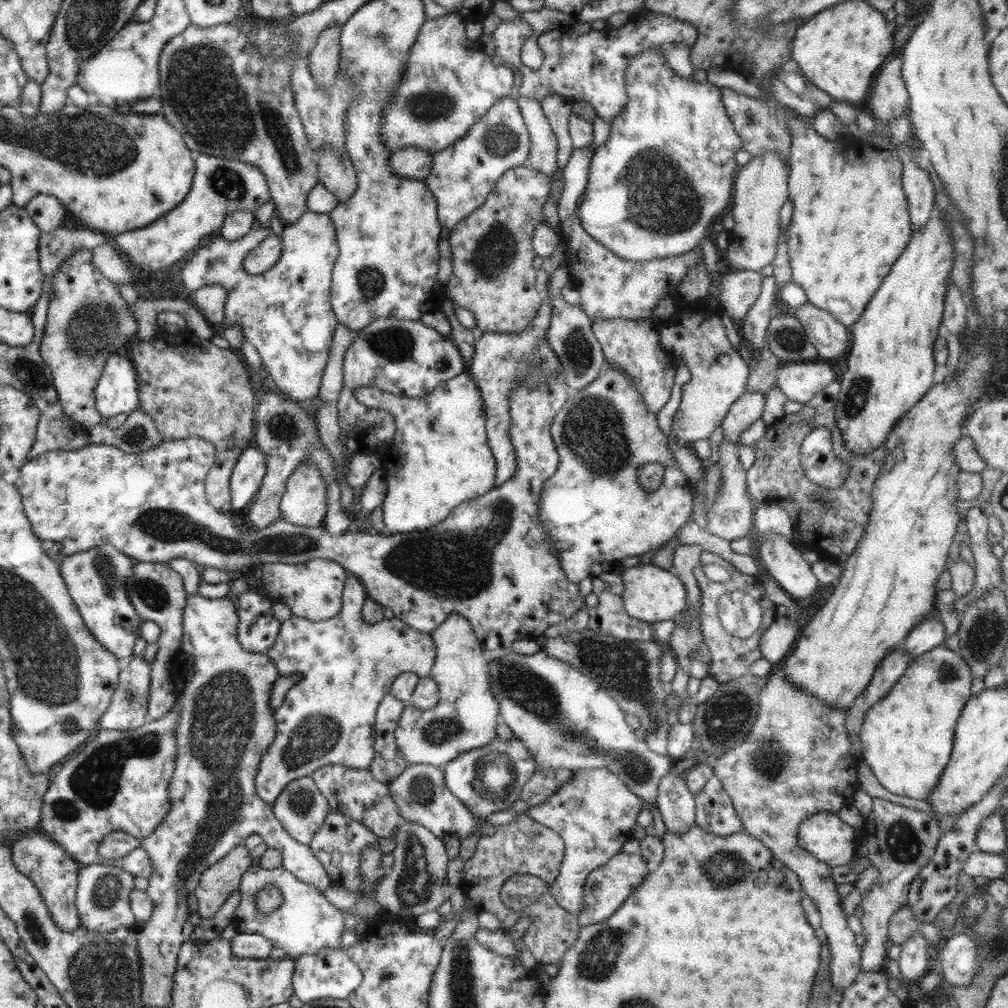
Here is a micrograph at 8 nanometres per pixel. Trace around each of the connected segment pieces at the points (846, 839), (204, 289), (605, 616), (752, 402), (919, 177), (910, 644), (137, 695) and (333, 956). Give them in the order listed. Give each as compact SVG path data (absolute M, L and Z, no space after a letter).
M822 811L811 814L800 823L798 838L803 849L807 850L808 854L812 854L812 858L818 862L829 867L852 864L857 837L854 835L853 827L844 823L837 813Z
M221 284L204 285L192 289L188 302L196 307L210 324L222 329L227 290Z
M604 590L598 596L598 605L587 610L590 616L587 628L592 632L624 641L646 642L653 639L651 624L629 616L621 596Z
M745 391L736 402L733 402L721 422L723 435L727 440L731 440L734 444L740 444L740 434L758 418L761 418L765 399L762 392Z
M904 160L901 185L908 201L912 232L918 231L937 210L934 184L929 173L918 168L916 162Z
M931 619L918 623L900 646L907 650L908 656L913 659L939 645L944 645L945 639L946 629L943 624L938 620Z
M134 656L128 667L119 672L119 681L100 719L100 728L130 730L148 723L150 664L142 656Z
M324 947L316 954L302 954L295 958L292 977L293 995L303 1003L321 998L347 1000L350 993L359 987L362 979L362 971L347 955L346 950Z

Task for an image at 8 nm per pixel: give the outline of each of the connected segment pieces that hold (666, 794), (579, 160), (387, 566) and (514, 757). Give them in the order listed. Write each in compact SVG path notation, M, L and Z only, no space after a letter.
M674 767L661 778L657 807L667 830L678 834L695 824L695 800L692 796L686 787L685 776L678 775Z
M591 145L573 149L571 152L570 159L564 166L563 191L558 200L561 242L568 243L565 265L570 267L571 282L580 293L579 306L591 321L601 318L650 319L661 298L666 297L673 298L676 308L682 308L683 301L677 290L687 270L703 261L703 252L699 246L668 258L632 262L616 256L584 231L578 214L578 205L588 184L590 164L595 151Z
M552 374L542 380L539 387L520 385L511 392L509 437L514 445L517 465L515 473L502 486L455 506L439 525L410 533L369 534L352 530L333 535L323 526L296 526L284 519L260 530L248 528L242 532L235 527L230 514L210 506L207 501L205 478L214 464L216 451L211 442L198 437L162 441L158 446L136 454L126 454L115 446L92 443L76 450L51 450L29 459L19 469L19 477L13 485L21 494L24 514L33 533L42 542L60 542L64 556L96 548L103 542L143 563L169 563L172 559L183 558L228 574L234 573L236 578L247 571L256 571L266 562L296 564L329 558L361 580L368 598L386 609L390 608L395 618L408 623L414 630L431 635L448 616L458 614L471 624L478 643L486 651L498 654L506 652L517 640L540 640L546 628L572 619L586 607L578 585L566 579L557 548L539 515L543 484L555 474L560 464L551 437L551 424L567 401L563 383L564 380Z
M513 736L506 742L495 738L486 746L466 750L448 762L443 771L448 790L455 794L472 814L481 818L482 823L486 823L485 818L489 818L493 812L508 810L521 798L523 786L536 770L537 764L531 752L526 750L519 738Z

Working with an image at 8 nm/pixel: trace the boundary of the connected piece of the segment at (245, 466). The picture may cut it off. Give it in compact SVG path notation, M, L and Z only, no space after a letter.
M253 445L240 453L229 482L232 510L246 507L259 491L265 474L266 461L263 452Z

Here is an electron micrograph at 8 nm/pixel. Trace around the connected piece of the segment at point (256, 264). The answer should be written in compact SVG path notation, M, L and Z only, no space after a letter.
M270 234L244 257L244 270L250 274L262 274L278 262L282 250L282 236Z

